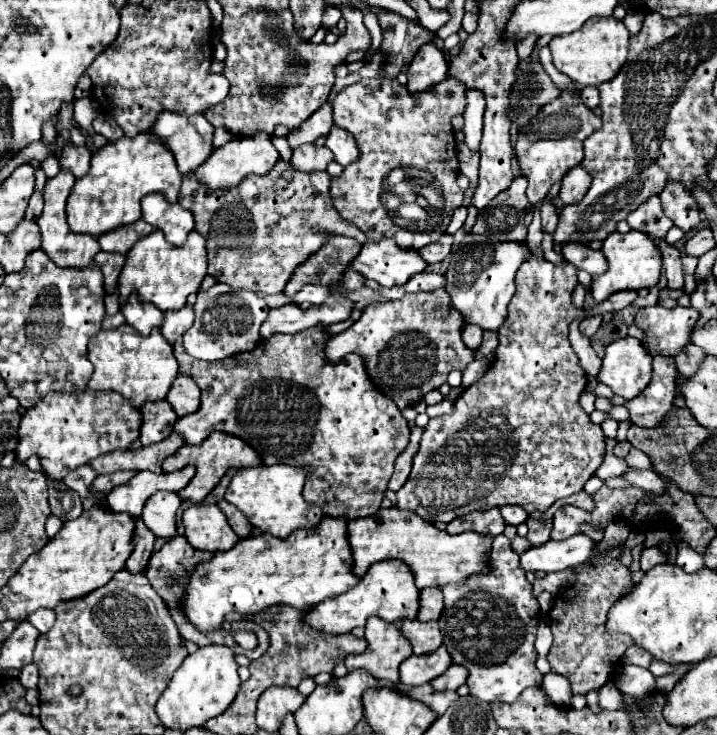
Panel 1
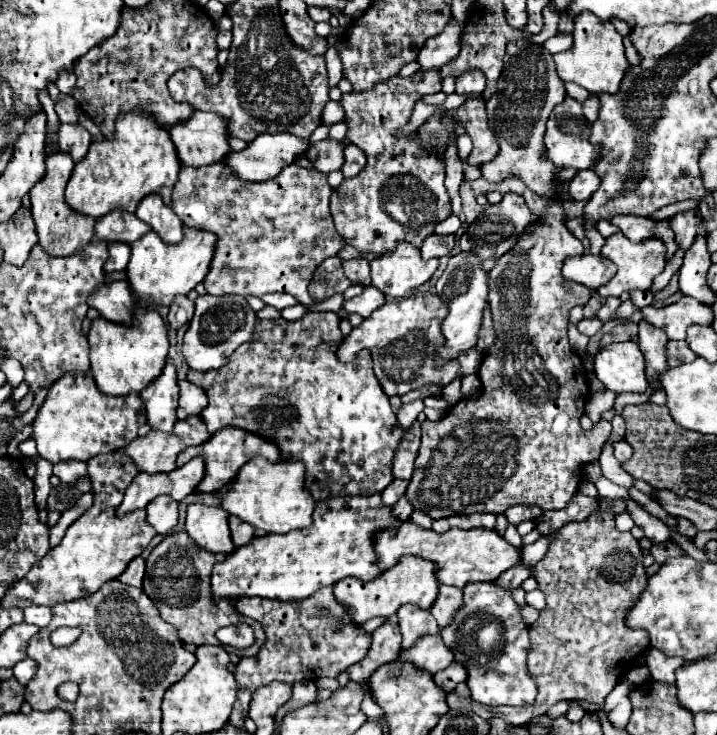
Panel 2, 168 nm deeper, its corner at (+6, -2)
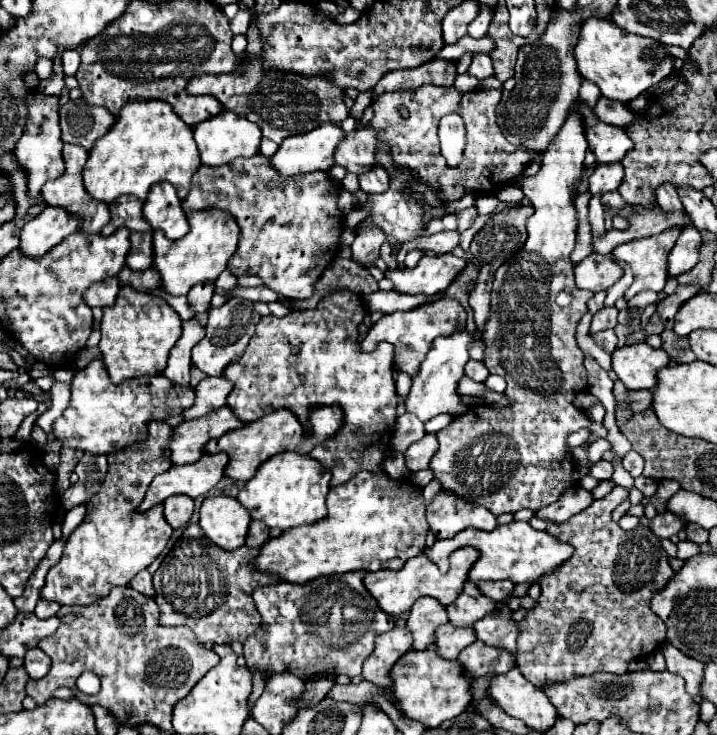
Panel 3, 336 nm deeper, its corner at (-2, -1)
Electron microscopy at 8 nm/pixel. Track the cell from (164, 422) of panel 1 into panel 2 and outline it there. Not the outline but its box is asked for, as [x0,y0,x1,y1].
[140,360,178,432]

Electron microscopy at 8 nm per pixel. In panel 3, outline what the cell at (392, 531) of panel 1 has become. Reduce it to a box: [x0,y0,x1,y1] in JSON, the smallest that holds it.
[424,521,574,583]

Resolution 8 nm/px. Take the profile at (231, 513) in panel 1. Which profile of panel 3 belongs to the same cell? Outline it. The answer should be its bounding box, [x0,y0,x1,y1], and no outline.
[246,521,270,547]

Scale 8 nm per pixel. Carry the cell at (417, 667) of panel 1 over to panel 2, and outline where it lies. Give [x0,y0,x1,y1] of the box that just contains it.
[400,636,454,674]

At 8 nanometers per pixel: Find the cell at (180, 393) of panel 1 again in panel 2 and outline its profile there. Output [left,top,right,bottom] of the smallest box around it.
[176,380,208,420]

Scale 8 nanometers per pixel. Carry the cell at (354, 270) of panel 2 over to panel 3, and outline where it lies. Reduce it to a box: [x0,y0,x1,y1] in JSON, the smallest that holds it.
[350,229,386,267]

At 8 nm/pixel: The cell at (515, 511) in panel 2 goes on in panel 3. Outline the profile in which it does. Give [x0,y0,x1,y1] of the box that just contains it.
[536,485,594,523]

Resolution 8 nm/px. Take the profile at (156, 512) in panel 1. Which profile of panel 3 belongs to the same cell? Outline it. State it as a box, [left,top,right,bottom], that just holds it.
[164,495,194,529]

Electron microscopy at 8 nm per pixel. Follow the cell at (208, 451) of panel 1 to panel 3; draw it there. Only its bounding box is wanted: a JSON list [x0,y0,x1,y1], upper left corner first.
[206,405,342,481]

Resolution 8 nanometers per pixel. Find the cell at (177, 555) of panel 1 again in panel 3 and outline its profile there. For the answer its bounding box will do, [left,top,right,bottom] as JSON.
[154,523,282,645]

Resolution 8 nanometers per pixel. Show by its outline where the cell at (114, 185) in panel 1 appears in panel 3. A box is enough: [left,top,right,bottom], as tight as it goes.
[84,101,202,203]

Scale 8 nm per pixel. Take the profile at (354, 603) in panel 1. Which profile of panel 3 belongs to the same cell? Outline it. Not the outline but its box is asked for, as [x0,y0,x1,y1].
[364,547,478,617]

